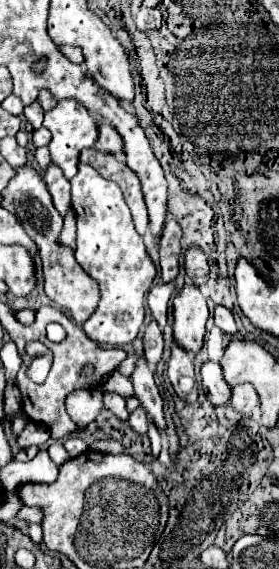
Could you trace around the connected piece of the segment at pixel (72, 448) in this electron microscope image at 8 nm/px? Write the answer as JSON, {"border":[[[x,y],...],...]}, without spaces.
{"border":[[[68,439],[68,441],[64,443],[64,447],[66,447],[66,451],[68,451],[72,457],[78,457],[78,455],[82,455],[84,451],[88,451],[88,445],[86,445],[82,439]]]}

